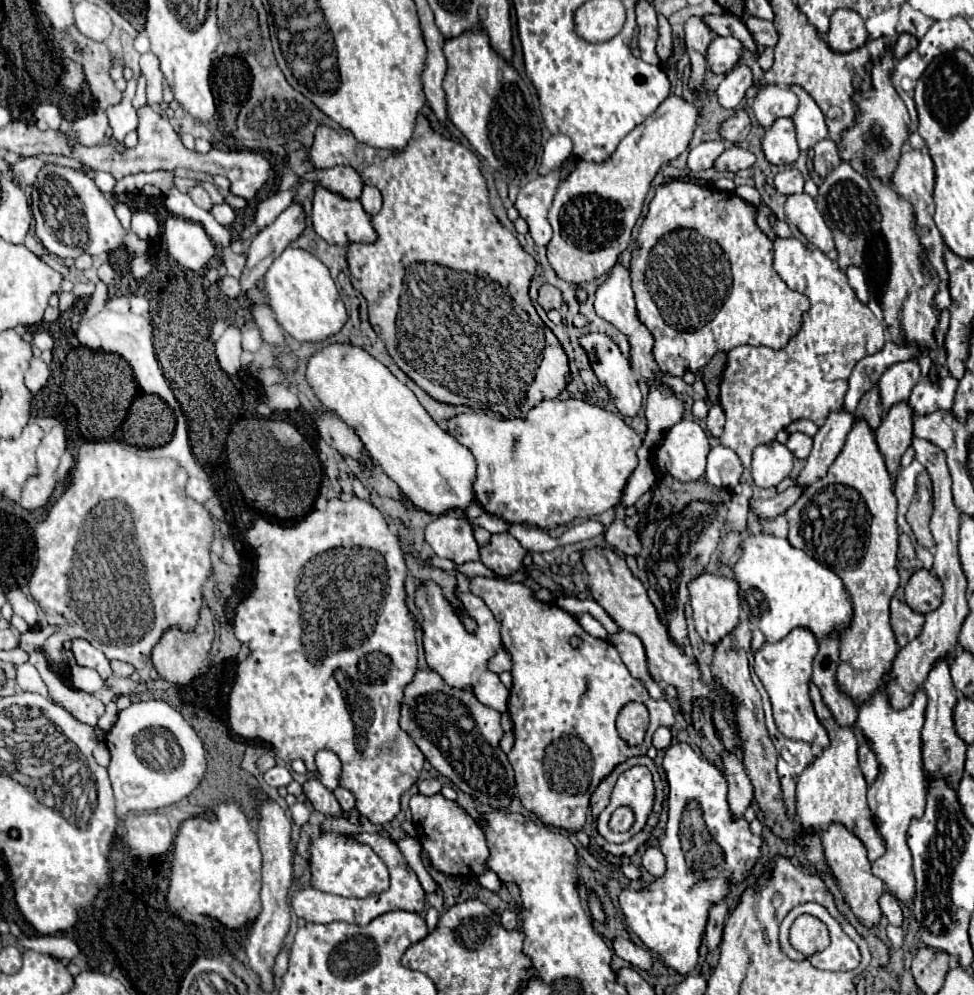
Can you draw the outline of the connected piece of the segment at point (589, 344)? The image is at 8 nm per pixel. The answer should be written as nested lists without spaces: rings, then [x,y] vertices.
[[[586,333],[582,339],[580,339],[580,345],[586,349],[588,357],[590,357],[590,365],[598,377],[598,381],[602,383],[602,387],[608,389],[610,397],[612,397],[612,403],[616,405],[616,409],[620,411],[620,415],[624,417],[636,417],[642,409],[642,393],[640,393],[640,387],[638,387],[638,379],[632,371],[632,365],[630,361],[620,353],[618,345],[602,335],[602,333]]]

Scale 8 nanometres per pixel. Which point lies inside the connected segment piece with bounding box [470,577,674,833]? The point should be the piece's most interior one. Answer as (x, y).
(563, 702)

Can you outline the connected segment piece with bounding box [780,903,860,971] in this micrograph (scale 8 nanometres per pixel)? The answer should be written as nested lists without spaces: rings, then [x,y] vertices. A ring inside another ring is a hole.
[[[802,903],[796,909],[792,909],[786,919],[780,923],[780,949],[794,961],[802,961],[808,959],[816,969],[826,969],[826,971],[852,971],[860,965],[860,951],[856,947],[856,943],[840,929],[840,925],[836,923],[836,919],[818,903]],[[810,913],[814,917],[818,917],[830,931],[830,945],[820,951],[814,953],[812,957],[804,957],[802,953],[798,953],[796,949],[792,949],[790,941],[788,941],[788,931],[790,925],[796,917]]]

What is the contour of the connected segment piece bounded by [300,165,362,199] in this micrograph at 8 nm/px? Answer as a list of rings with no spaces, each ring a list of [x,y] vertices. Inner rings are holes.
[[[330,167],[330,169],[312,169],[300,181],[318,183],[344,199],[358,199],[362,193],[362,179],[352,167]]]

